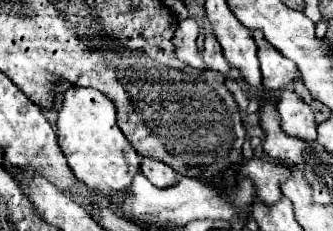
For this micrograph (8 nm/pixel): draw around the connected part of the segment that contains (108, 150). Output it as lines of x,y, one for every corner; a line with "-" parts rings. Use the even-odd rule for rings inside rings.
70,87
60,97
62,103
56,113
56,133
72,173
106,195
126,189
130,179
140,171
140,157
116,125
114,103
100,91
86,87

